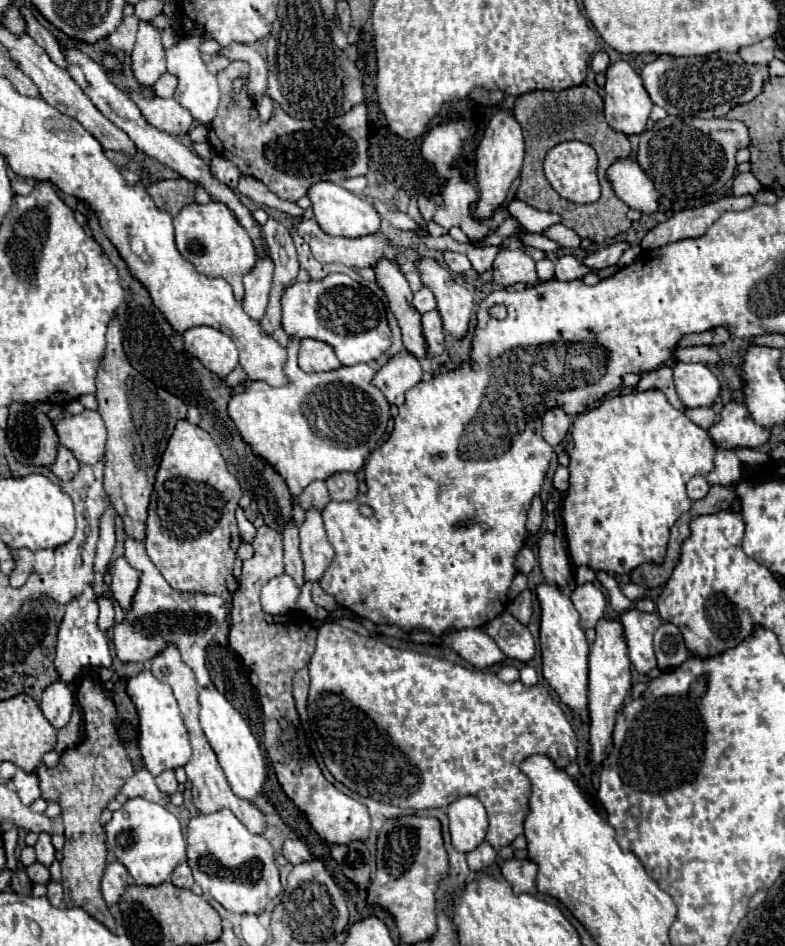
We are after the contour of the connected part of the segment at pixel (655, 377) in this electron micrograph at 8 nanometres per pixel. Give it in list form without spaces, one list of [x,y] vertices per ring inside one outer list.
[[[661,366],[657,372],[655,370],[647,372],[645,376],[641,376],[639,384],[634,387],[623,387],[619,395],[623,396],[637,391],[641,392],[649,390],[649,388],[659,388],[667,396],[667,400],[671,402],[673,408],[685,410],[685,406],[677,398],[677,392],[675,392],[675,386],[673,386],[673,370],[669,366]]]

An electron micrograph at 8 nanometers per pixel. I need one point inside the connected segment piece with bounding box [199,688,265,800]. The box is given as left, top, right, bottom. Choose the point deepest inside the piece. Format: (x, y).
(228, 733)

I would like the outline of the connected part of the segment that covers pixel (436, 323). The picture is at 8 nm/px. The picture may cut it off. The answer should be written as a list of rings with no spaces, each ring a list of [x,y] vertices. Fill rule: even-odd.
[[[431,310],[429,314],[423,314],[423,334],[429,346],[429,354],[441,354],[445,336],[443,336],[443,322],[441,322],[441,314],[437,310]]]

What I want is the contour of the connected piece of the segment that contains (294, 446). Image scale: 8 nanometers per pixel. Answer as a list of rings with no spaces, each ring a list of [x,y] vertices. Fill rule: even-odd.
[[[293,338],[293,350],[289,350],[287,386],[273,388],[265,382],[251,382],[245,392],[229,400],[229,416],[243,440],[285,478],[293,496],[301,494],[315,480],[327,480],[339,472],[359,472],[383,438],[391,418],[389,402],[371,382],[377,372],[371,364],[359,362],[349,368],[341,366],[331,372],[307,374],[297,366],[299,342],[299,338]],[[311,388],[313,422],[305,414]]]

